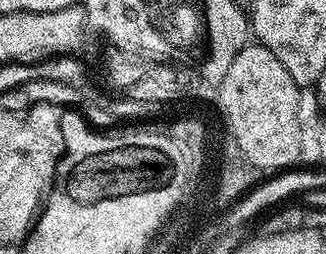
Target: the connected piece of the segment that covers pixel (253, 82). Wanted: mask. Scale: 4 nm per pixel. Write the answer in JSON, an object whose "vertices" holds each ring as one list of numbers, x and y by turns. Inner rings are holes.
{"vertices":[[249,42,230,62,230,70,222,78,222,95,214,104,256,164,283,164,288,170,300,156,300,92,286,66,266,46]]}

